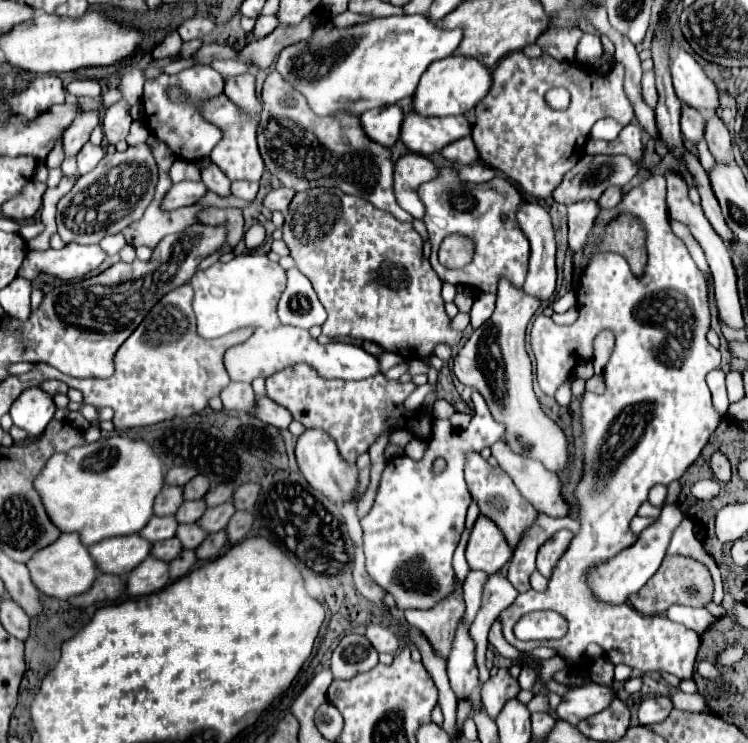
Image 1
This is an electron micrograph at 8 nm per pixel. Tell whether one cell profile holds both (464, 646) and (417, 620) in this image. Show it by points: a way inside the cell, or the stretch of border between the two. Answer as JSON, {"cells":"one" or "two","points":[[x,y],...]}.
{"cells":"two","points":[[447,658],[449,654],[449,647],[453,640],[453,633],[455,633],[457,628],[457,623],[461,620],[461,617],[466,616]]}

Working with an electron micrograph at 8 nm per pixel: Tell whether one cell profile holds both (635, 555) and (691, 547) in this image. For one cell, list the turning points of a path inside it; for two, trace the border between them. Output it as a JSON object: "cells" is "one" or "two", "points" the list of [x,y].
{"cells":"two","points":[[666,555],[666,550],[670,538],[672,537],[673,529],[676,529],[682,523],[685,517]]}

